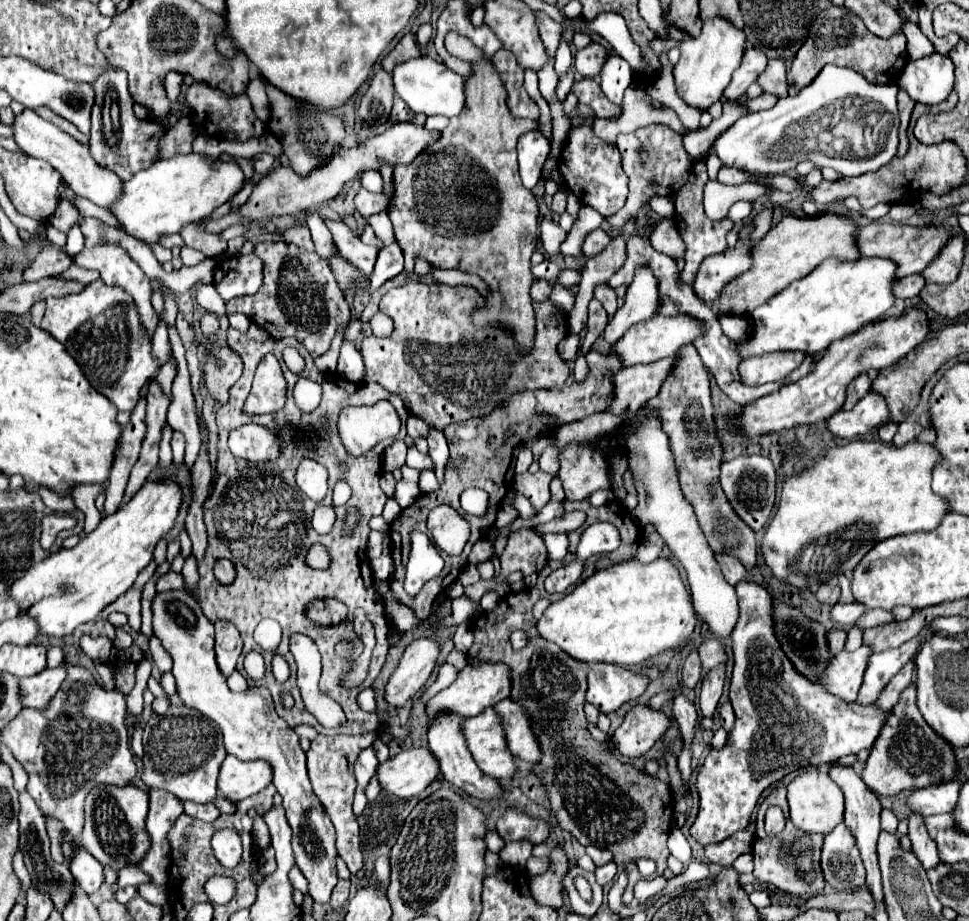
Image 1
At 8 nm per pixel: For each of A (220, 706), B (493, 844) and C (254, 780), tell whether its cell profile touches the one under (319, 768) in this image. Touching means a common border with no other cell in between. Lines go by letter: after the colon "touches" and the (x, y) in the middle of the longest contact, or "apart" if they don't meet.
A: touches (321, 804)
B: apart
C: apart

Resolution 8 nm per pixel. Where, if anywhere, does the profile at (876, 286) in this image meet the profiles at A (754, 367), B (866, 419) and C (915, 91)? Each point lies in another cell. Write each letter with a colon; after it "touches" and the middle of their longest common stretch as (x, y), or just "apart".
A: touches (778, 350)
B: apart
C: apart

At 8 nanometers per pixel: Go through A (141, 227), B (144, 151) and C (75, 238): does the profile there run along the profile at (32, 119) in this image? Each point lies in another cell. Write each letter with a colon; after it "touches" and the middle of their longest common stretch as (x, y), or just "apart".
A: touches (119, 197)
B: touches (103, 164)
C: apart

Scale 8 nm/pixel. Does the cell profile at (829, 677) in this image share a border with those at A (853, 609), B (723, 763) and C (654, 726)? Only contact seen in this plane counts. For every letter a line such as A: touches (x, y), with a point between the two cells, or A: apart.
A: apart
B: touches (835, 694)
C: apart

